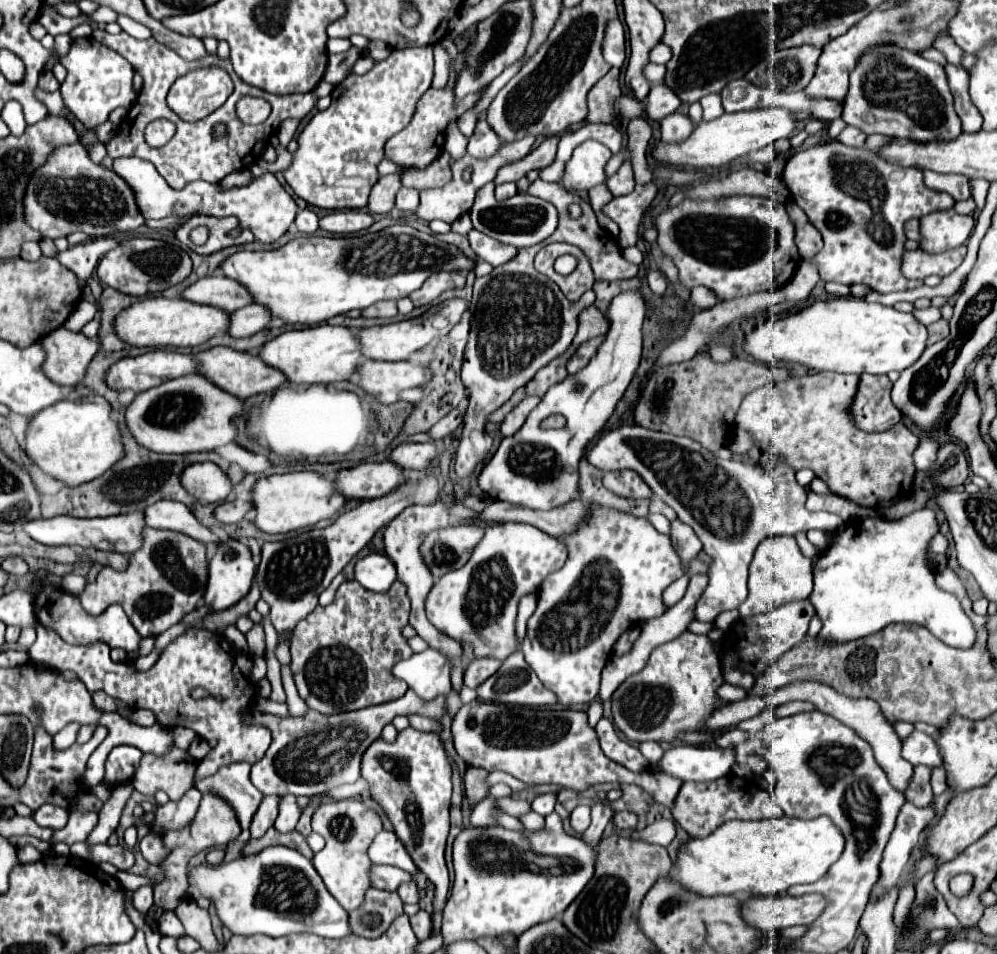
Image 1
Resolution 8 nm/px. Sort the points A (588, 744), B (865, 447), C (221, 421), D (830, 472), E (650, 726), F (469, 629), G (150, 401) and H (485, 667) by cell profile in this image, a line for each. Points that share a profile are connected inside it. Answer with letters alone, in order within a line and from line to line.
A
B D
C G
E
F
H

